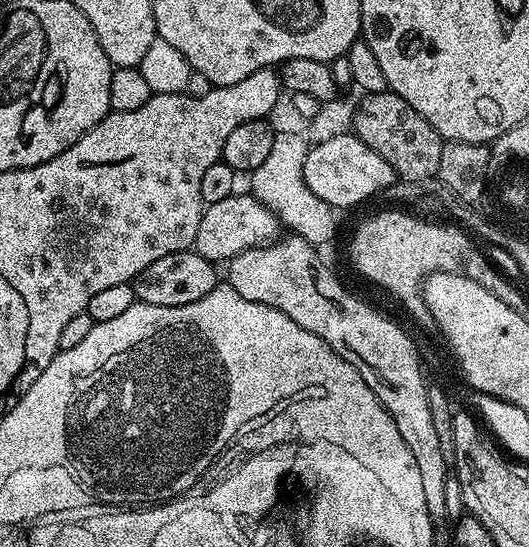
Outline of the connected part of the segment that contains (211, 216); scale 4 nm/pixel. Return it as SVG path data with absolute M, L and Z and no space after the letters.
M235 192L227 196L227 200L208 203L202 209L199 232L195 232L192 249L208 262L228 263L229 259L234 258L239 252L256 246L268 246L270 242L276 242L279 237L277 217L259 199L253 197L252 193L241 193Z

